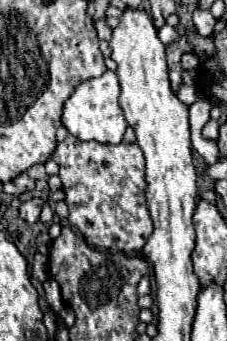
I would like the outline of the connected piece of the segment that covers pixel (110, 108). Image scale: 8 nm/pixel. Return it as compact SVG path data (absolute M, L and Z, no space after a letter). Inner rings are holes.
M107 70L99 78L85 80L75 88L75 92L63 104L61 122L79 140L95 140L101 144L119 144L123 140L127 122L123 118L123 110L119 108L119 78L115 72Z

